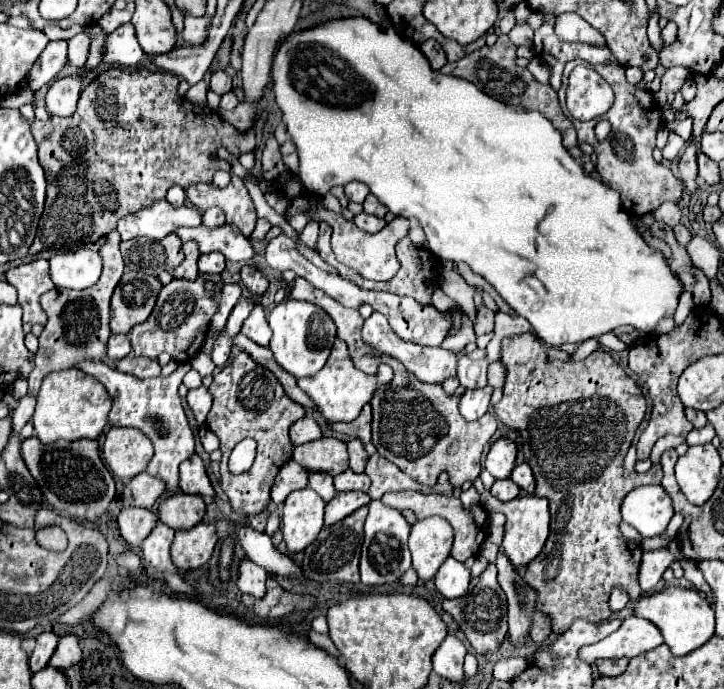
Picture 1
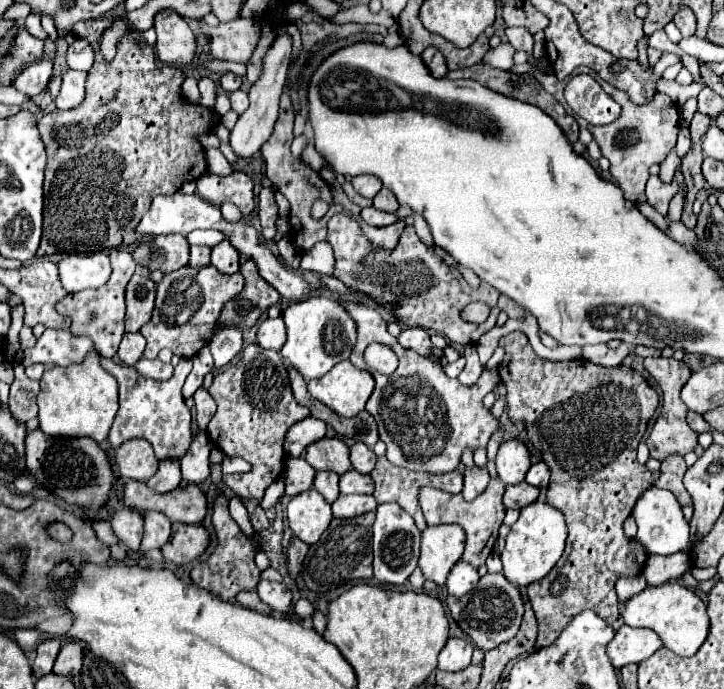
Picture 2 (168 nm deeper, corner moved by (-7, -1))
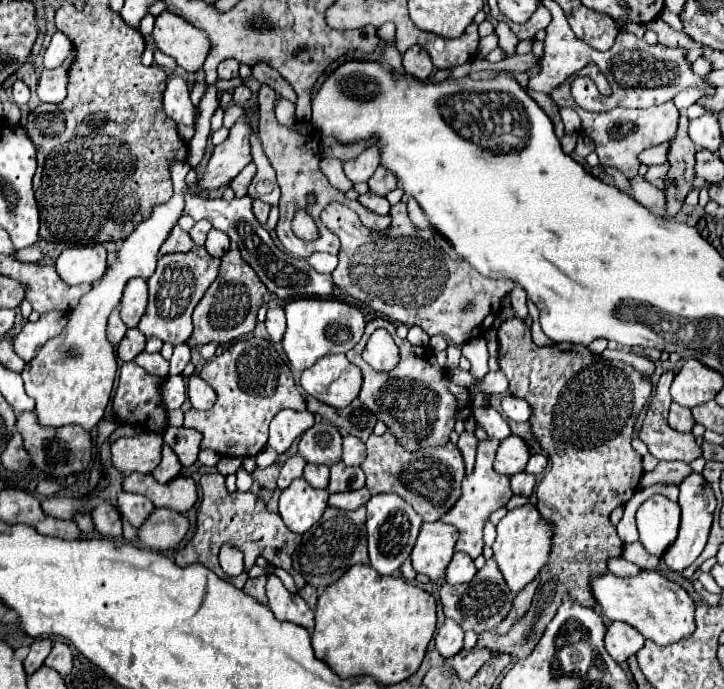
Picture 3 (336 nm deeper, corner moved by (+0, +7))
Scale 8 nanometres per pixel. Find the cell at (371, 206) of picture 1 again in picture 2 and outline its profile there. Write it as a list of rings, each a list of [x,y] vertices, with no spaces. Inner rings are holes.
[[[381,189],[375,199],[373,199],[373,207],[375,209],[381,209],[381,211],[389,211],[389,213],[395,213],[399,209],[399,203],[395,199],[395,195],[389,191],[389,189]]]

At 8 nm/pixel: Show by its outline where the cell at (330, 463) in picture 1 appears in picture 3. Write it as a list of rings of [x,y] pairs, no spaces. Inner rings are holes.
[[[316,423],[302,435],[298,451],[308,463],[336,465],[342,455],[342,435],[330,423]]]

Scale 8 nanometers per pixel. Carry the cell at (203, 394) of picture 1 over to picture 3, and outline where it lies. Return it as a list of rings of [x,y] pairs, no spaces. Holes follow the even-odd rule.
[[[192,375],[188,379],[188,399],[194,409],[210,409],[216,401],[216,393],[204,379]]]

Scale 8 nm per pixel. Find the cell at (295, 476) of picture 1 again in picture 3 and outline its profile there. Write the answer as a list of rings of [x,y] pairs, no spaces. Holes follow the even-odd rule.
[[[294,455],[294,457],[290,457],[290,459],[282,465],[282,469],[280,469],[278,489],[282,491],[282,489],[286,489],[286,487],[290,485],[290,481],[292,481],[292,479],[302,477],[304,467],[306,467],[306,461],[304,461],[304,457],[302,457],[302,455]]]

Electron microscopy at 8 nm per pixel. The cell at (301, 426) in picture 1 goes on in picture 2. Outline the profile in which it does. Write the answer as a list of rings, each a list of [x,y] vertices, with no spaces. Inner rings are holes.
[[[307,417],[299,423],[295,423],[285,437],[285,451],[289,457],[297,457],[305,451],[307,445],[311,445],[313,441],[325,437],[325,423],[315,419],[315,417]]]

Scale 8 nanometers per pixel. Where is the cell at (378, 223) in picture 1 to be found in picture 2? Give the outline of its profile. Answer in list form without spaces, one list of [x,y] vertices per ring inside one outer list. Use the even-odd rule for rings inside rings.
[[[367,207],[361,211],[361,219],[373,227],[385,227],[385,225],[391,225],[397,221],[397,215],[391,215],[391,213],[385,213],[385,211],[379,211],[375,207]]]

